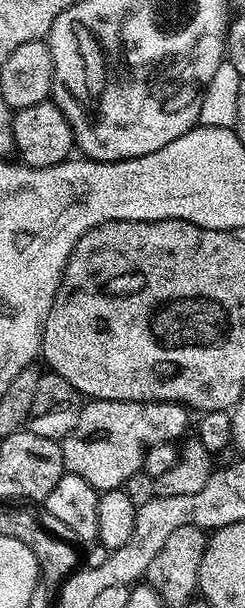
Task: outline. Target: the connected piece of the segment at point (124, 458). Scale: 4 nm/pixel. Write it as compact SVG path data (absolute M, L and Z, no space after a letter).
M94 399L80 408L78 425L60 443L64 470L69 475L82 477L101 493L125 486L127 479L140 475L144 457L151 447L176 441L188 427L189 408L182 403L135 403Z

